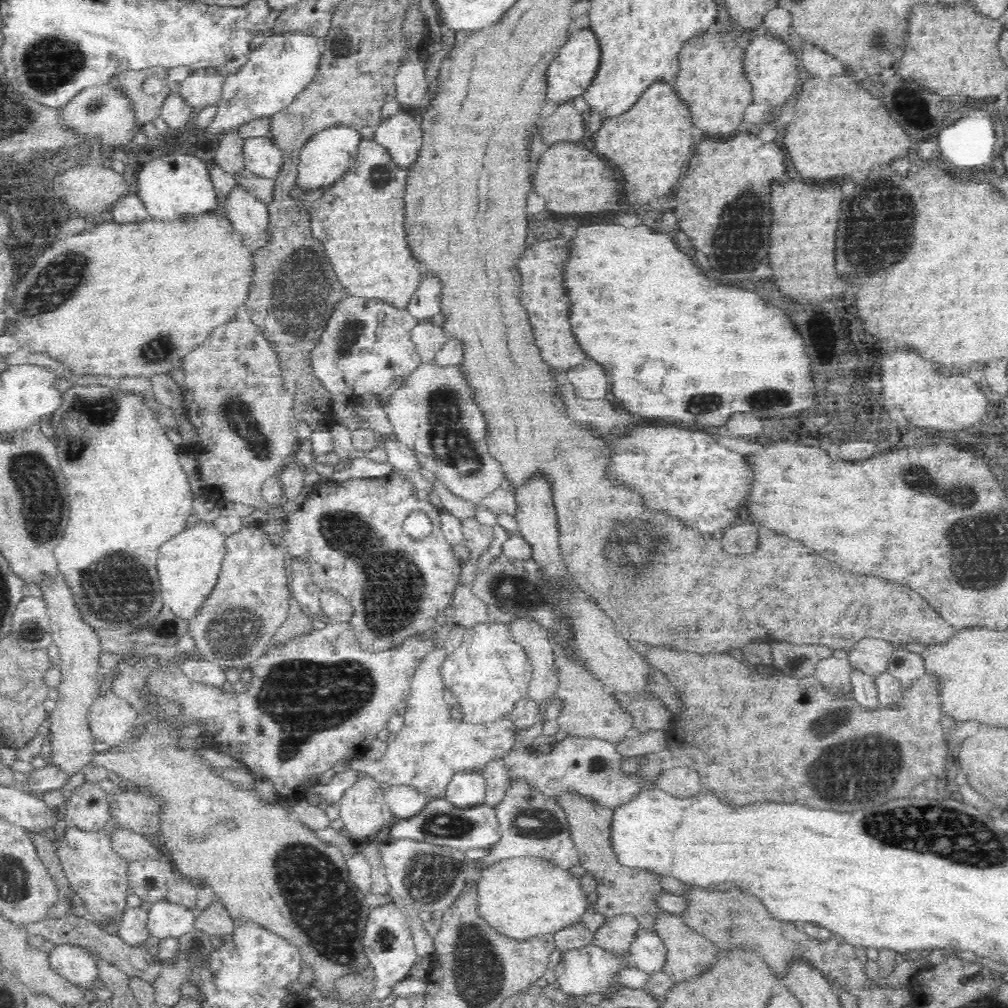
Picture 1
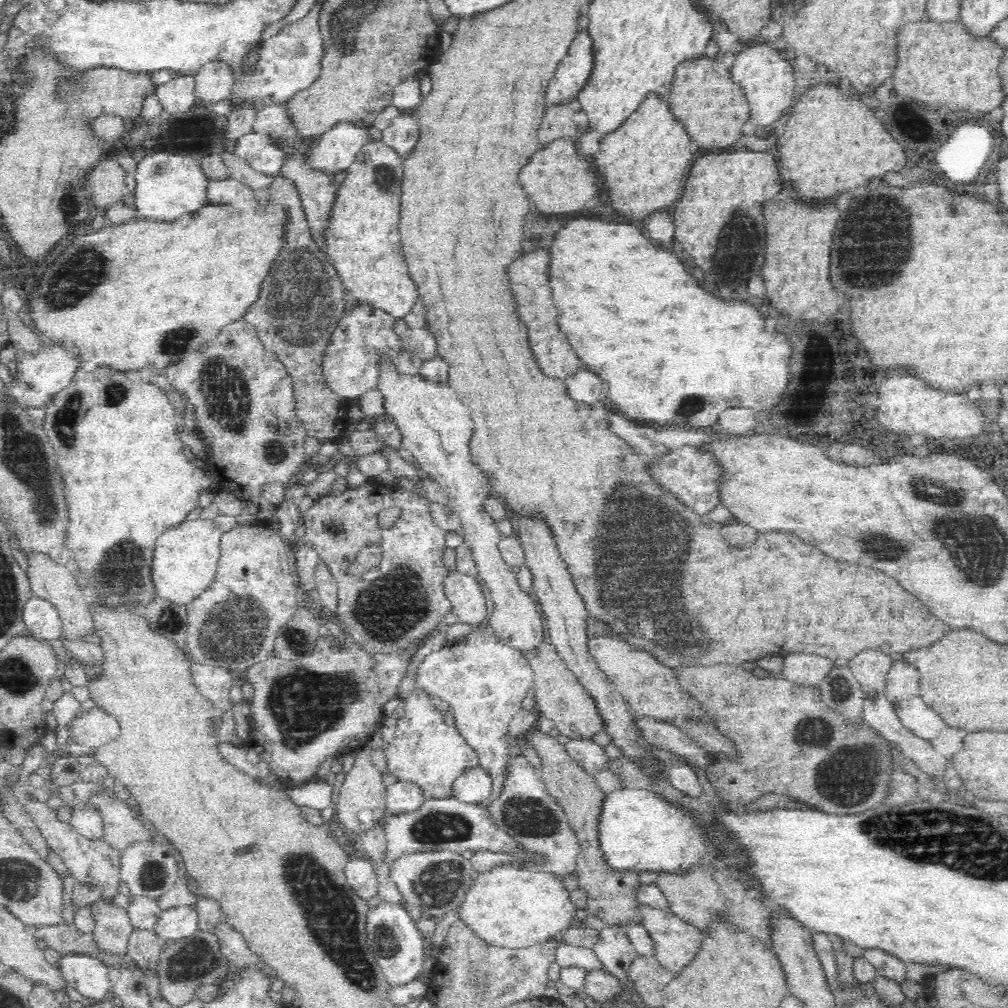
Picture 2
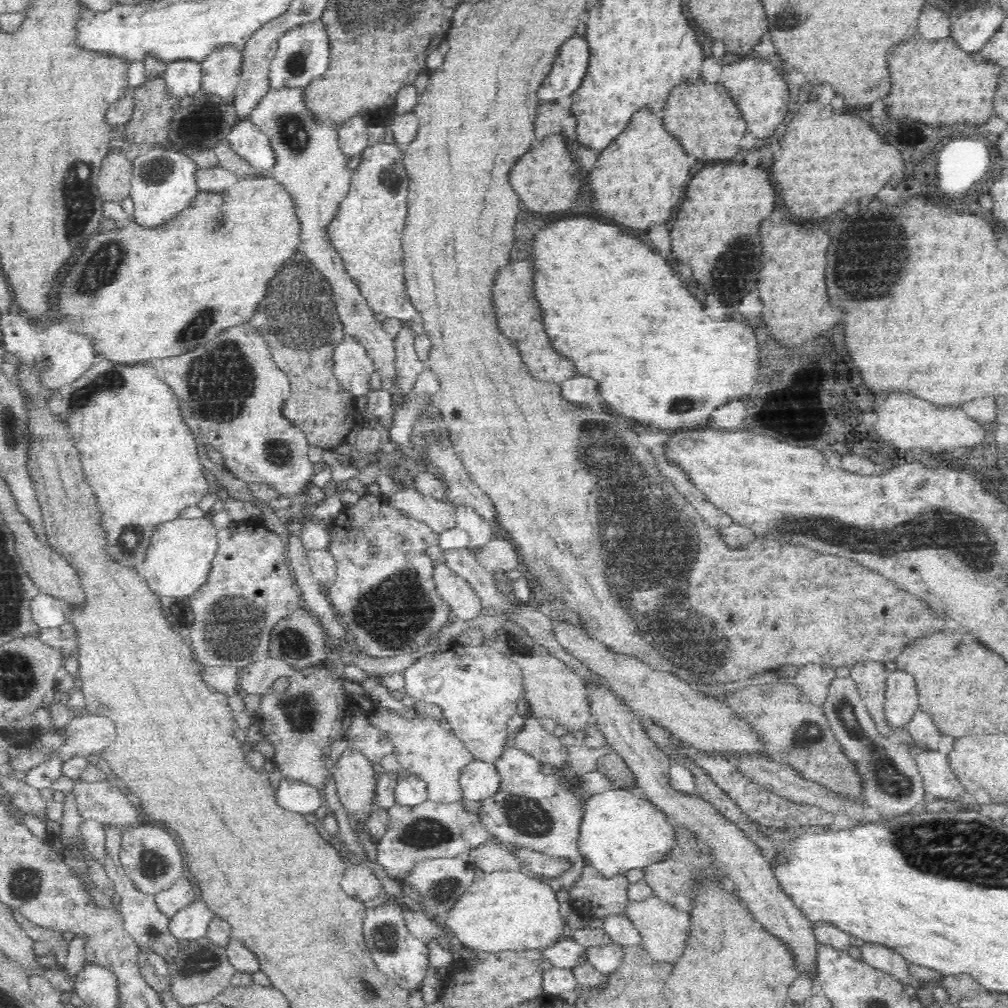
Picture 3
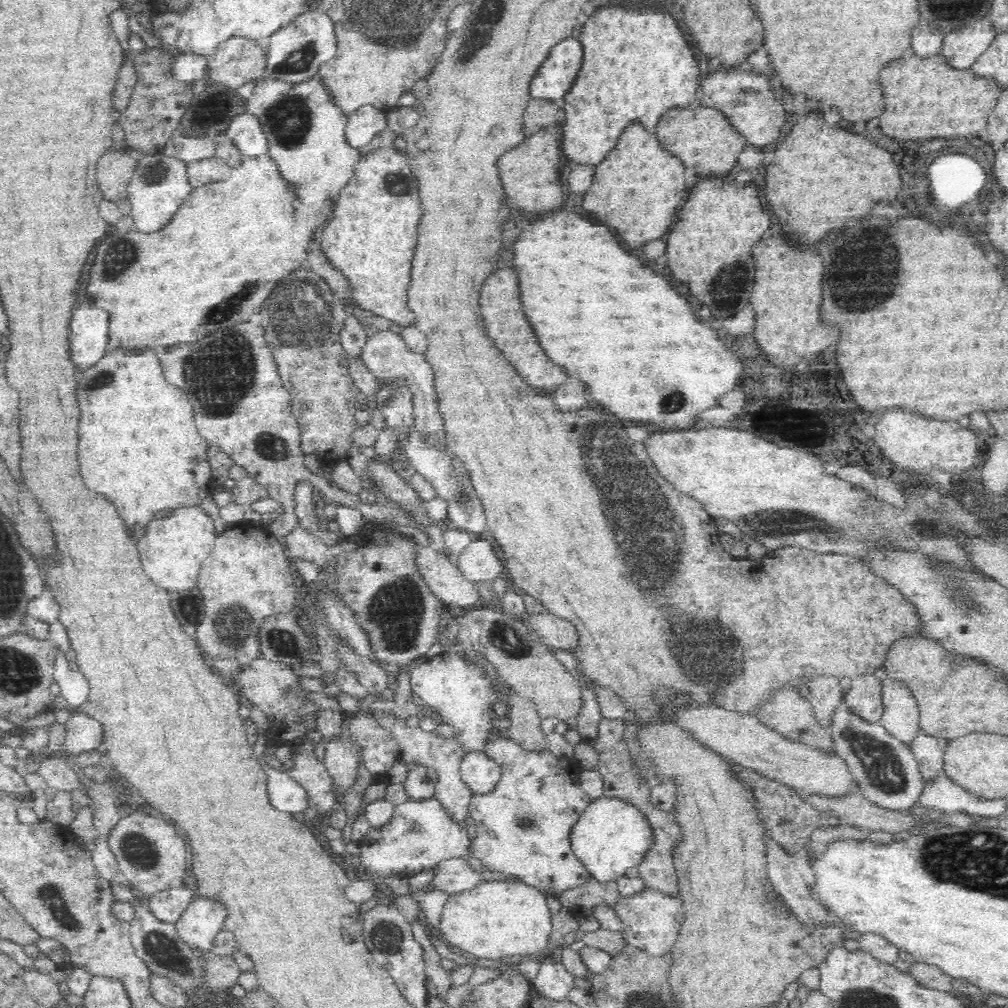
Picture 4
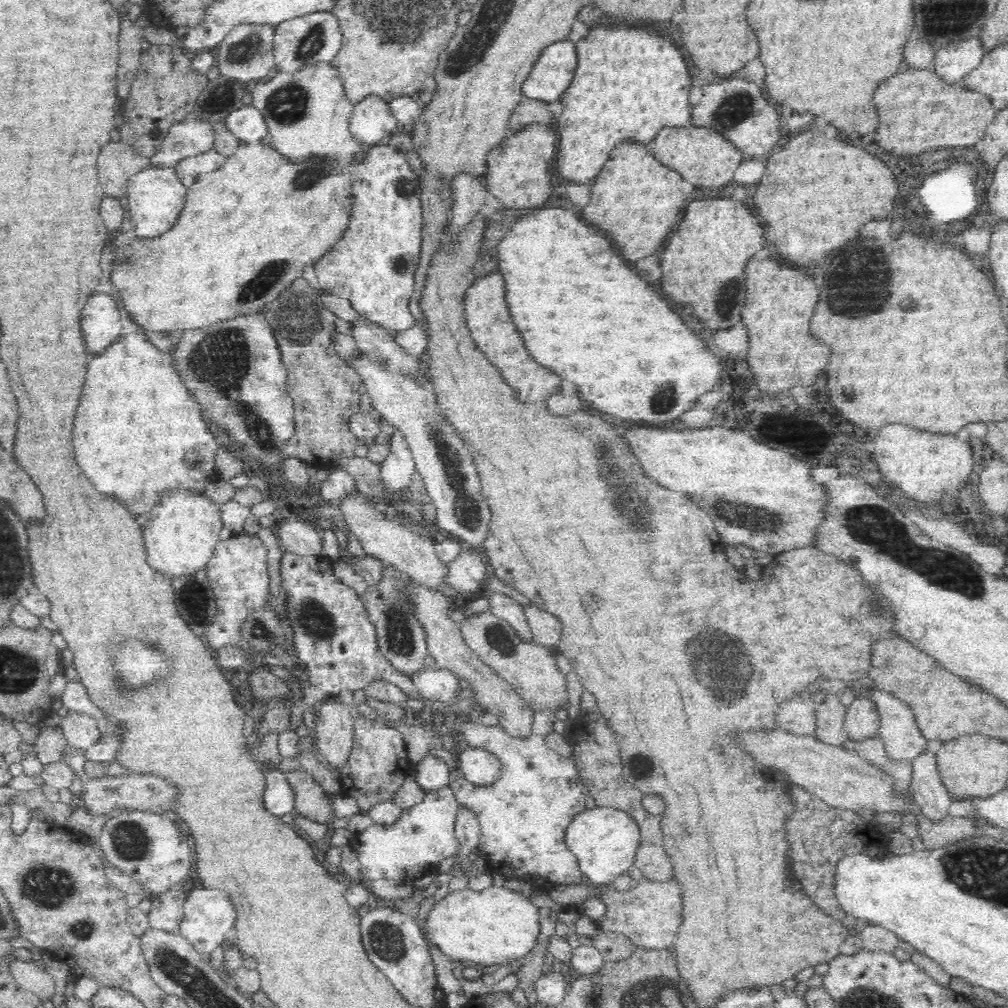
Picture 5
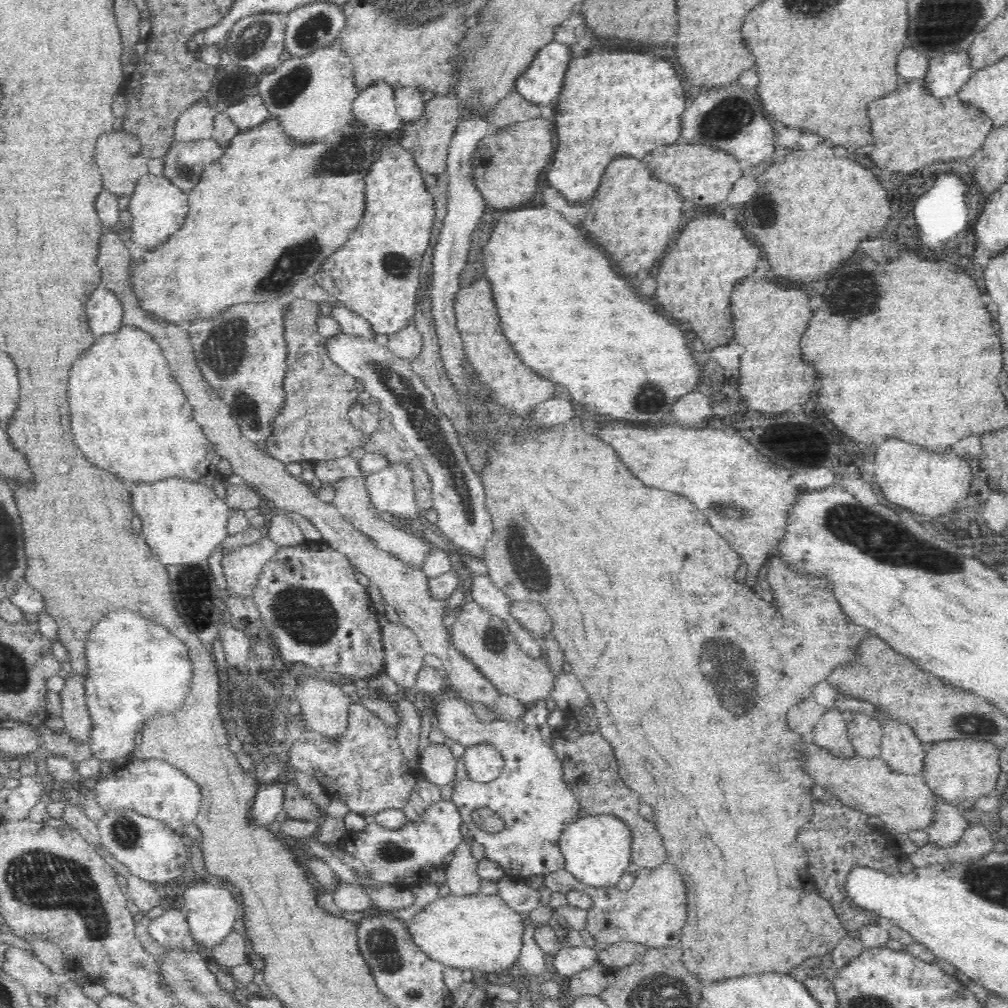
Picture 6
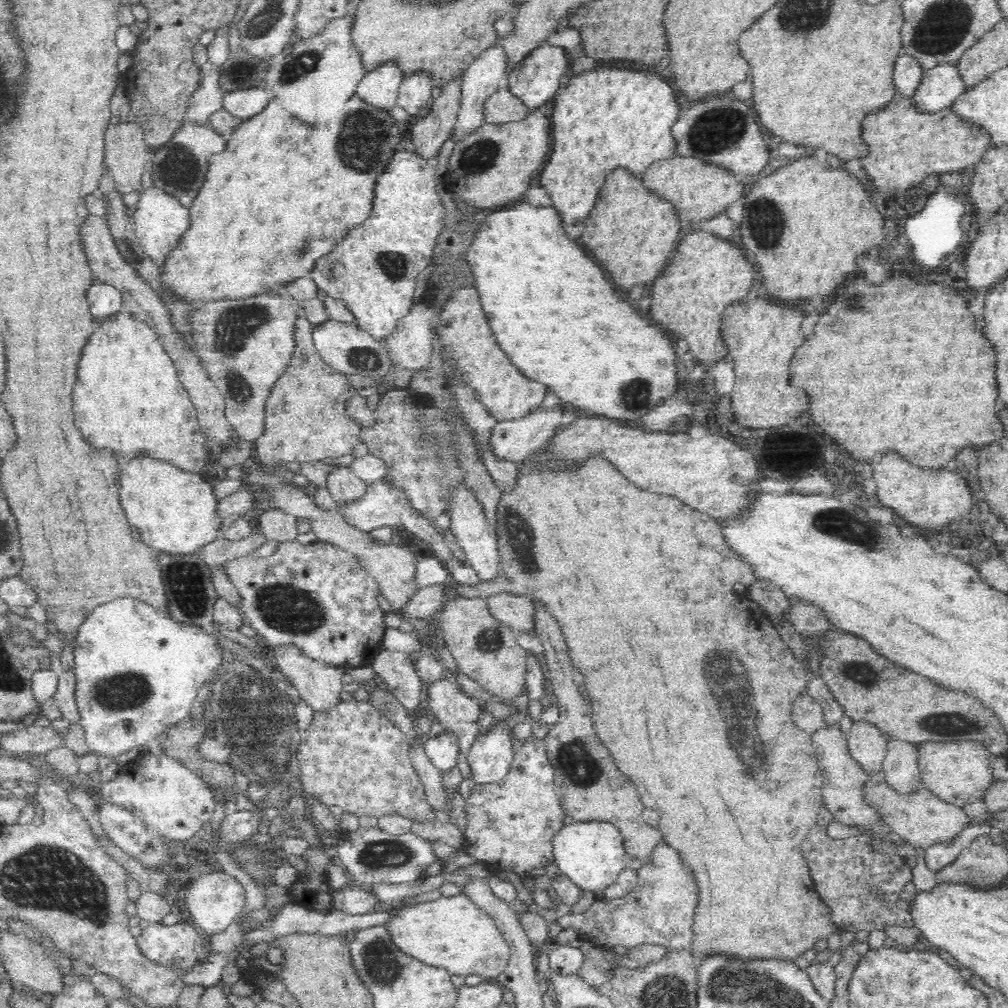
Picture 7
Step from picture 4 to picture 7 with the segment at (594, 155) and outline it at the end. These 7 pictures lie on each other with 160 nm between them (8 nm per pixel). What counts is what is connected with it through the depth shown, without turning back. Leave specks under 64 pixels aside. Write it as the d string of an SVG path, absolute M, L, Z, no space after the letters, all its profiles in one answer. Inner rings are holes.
M600 66L564 79L555 100L552 112L554 150L550 162L542 170L542 186L550 192L564 222L578 222L590 214L604 186L604 176L612 172L612 168L624 166L632 168L632 172L644 172L652 161L675 155L676 137L672 134L672 126L678 120L680 104L674 88L656 72Z

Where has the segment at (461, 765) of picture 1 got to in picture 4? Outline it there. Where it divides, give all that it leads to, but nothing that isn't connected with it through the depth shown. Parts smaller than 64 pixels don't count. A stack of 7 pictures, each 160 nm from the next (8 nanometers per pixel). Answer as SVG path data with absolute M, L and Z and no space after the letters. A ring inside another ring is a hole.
M375 711L371 713L371 716L376 720L376 723L378 723L378 727L387 730L392 735L392 738L397 742L397 746L399 747L399 756L407 766L420 765L435 770L436 782L433 796L442 804L444 810L454 821L466 820L469 814L469 804L473 792L469 790L468 785L463 781L460 773L462 760L464 760L464 756L466 756L467 752L464 750L463 744L459 739L455 737L442 738L435 729L428 732L429 730L422 730L421 728L410 728L410 726L406 726L406 721L402 720L402 717L398 717L394 711L390 711L389 713L386 713L386 711Z

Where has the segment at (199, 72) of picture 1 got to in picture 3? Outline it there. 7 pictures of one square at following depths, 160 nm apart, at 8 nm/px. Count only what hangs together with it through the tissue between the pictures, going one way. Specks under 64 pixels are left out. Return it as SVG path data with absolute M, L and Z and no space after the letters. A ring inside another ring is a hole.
M232 46L216 49L201 62L201 93L231 100L240 75L241 53Z

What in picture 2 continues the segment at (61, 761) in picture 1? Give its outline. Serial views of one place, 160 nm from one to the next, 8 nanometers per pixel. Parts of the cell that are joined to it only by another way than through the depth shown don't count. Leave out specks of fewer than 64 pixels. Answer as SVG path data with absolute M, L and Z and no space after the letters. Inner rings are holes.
M32 556L34 562L28 564L27 576L33 596L43 598L49 602L57 612L57 618L61 622L61 638L69 642L78 640L88 640L90 636L96 634L94 618L90 614L92 606L84 600L80 587L76 583L74 572L70 572L63 564L52 564L48 556Z

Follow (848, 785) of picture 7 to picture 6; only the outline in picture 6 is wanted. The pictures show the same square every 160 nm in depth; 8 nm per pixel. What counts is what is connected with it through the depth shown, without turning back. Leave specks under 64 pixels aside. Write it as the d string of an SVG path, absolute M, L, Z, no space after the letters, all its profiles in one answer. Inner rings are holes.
M835 704L825 709L812 733L812 742L828 749L830 753L840 757L855 755L847 735L847 722Z

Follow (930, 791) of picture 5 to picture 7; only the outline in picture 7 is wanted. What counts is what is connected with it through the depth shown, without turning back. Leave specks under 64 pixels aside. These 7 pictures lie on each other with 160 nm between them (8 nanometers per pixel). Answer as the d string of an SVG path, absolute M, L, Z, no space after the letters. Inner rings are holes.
M975 820L961 828L951 839L933 842L925 848L926 866L936 872L949 865L974 839L986 833L990 834L991 828L992 824L979 824Z

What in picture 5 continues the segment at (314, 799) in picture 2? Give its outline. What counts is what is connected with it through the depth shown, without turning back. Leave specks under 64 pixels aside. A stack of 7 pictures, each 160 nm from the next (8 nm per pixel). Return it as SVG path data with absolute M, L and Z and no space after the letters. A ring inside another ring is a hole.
M277 768L265 773L264 805L270 813L282 817L295 810L296 791L284 772Z

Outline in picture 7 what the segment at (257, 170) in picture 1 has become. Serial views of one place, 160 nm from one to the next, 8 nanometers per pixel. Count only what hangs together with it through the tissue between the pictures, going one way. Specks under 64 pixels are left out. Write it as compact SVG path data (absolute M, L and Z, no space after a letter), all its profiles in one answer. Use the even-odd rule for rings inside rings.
M260 88L228 92L223 96L223 109L241 121L260 114L268 106L267 93Z

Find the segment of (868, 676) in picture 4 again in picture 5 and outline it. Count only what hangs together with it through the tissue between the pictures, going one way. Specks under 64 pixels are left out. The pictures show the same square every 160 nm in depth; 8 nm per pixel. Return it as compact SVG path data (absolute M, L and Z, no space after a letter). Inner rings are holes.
M863 689L846 709L845 732L851 739L861 741L878 735L880 726L881 717L876 703L870 699L869 691Z

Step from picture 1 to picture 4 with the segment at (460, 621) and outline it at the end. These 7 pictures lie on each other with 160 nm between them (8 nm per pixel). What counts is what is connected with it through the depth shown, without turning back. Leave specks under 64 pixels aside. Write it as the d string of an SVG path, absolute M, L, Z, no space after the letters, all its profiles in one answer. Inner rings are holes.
M418 546L418 569L423 573L432 592L453 612L464 612L480 605L477 586L458 569L448 557L430 547Z

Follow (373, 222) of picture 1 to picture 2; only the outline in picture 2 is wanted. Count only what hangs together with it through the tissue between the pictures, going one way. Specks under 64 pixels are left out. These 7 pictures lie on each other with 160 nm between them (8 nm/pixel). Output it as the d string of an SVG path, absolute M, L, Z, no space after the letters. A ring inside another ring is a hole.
M369 141L357 152L346 178L335 190L332 208L322 234L323 246L348 294L358 302L382 308L396 318L404 318L418 298L418 286L410 278L408 266L388 264L398 258L384 258L396 254L400 248L398 220L400 220L403 160L382 141Z

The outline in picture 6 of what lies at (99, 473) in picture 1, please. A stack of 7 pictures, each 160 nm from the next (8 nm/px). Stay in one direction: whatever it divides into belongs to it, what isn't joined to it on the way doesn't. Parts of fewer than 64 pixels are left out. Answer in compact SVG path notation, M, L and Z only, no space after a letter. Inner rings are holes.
M124 325L114 334L95 338L94 346L72 370L70 410L74 442L84 452L86 460L98 470L114 474L122 482L152 484L158 480L183 479L212 486L214 481L224 477L220 465L222 459L214 444L205 436L202 426L194 419L194 409L168 368L164 352L142 330Z

